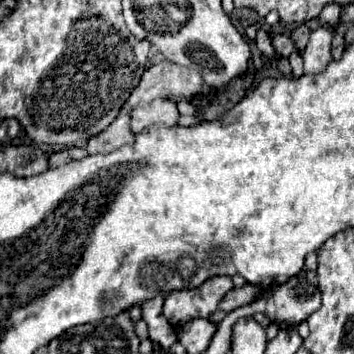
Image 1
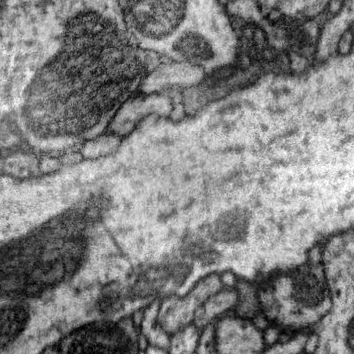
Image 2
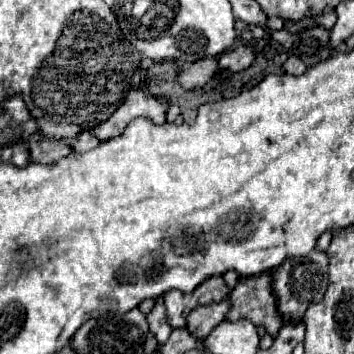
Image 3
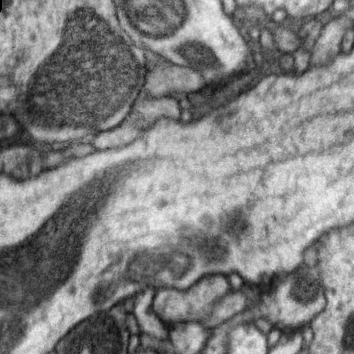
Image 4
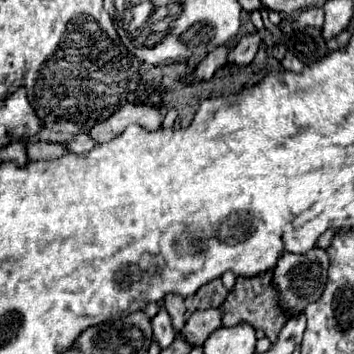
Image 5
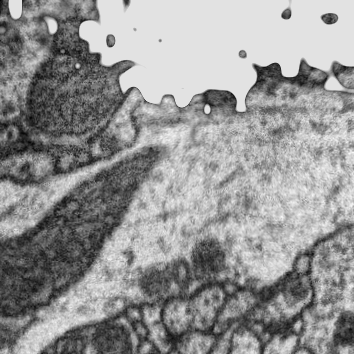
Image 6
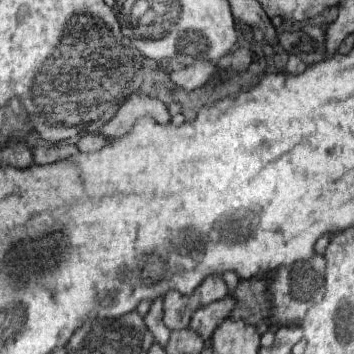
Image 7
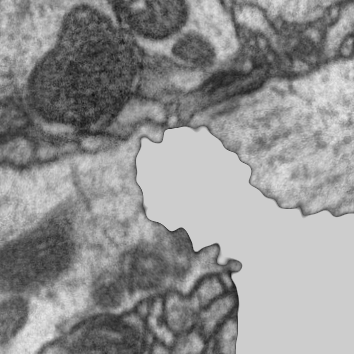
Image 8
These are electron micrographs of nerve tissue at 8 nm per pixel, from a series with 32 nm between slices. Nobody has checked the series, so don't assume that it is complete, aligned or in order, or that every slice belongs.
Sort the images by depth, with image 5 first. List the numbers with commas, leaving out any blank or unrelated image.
5, 3, 7, 8, 2, 4, 1, 6

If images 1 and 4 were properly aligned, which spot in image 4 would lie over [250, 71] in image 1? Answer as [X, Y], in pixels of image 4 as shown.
[250, 70]

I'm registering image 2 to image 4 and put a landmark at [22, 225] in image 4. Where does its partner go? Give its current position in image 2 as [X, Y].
[26, 218]

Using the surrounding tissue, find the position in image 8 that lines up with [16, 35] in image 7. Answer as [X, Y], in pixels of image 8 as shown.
[17, 32]

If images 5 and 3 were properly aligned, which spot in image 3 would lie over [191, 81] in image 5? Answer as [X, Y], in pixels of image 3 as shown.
[189, 82]

